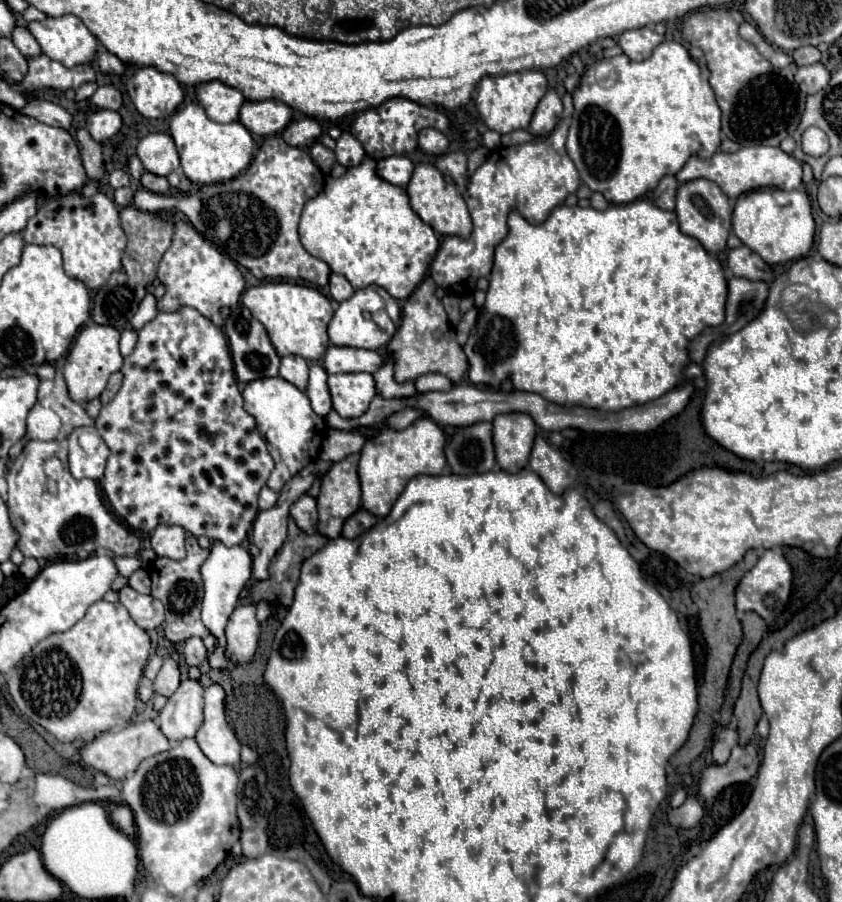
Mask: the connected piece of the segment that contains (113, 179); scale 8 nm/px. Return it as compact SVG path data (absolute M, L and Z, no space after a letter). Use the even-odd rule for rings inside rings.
M112 170L110 176L108 176L108 182L116 190L116 188L122 188L122 186L130 186L130 176L124 170Z

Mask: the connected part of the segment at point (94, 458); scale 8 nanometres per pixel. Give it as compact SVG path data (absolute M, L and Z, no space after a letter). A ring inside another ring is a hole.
M94 426L80 427L68 436L68 462L74 478L100 480L110 450Z

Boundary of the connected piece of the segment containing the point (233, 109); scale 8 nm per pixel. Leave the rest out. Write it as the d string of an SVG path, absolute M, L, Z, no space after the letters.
M220 80L204 82L196 86L198 104L206 110L210 120L216 122L232 122L238 118L238 110L244 104L244 96L240 90L222 84Z

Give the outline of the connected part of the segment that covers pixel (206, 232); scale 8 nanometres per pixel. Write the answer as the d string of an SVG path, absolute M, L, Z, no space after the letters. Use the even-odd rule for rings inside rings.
M278 134L268 136L252 164L236 178L202 186L198 192L178 198L178 210L186 214L192 226L212 242L220 252L230 256L238 266L248 268L258 280L302 280L312 286L326 286L330 278L330 266L304 250L298 236L298 222L308 198L314 198L318 192L318 182L322 182L320 168L312 162L310 154L302 148L288 146Z

